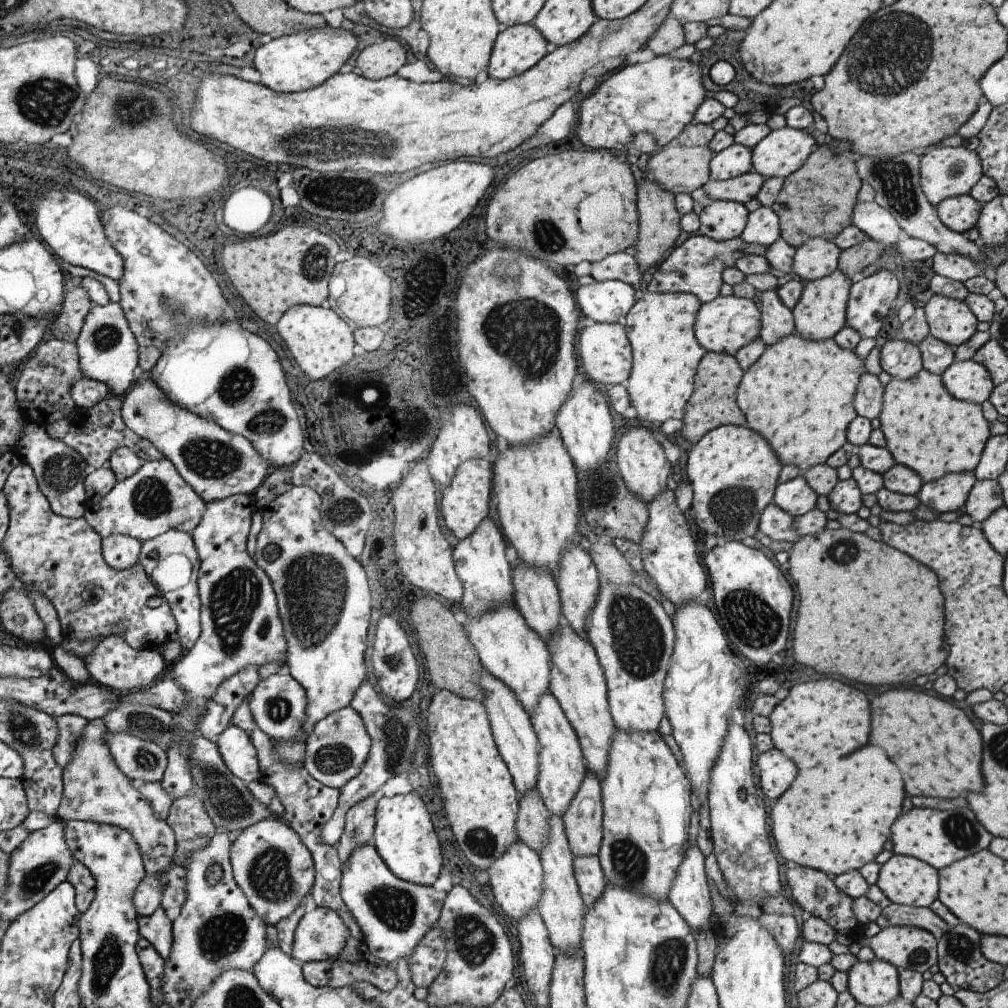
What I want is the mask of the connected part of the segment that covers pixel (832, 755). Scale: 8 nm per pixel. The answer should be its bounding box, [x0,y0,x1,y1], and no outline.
[768,678,870,768]

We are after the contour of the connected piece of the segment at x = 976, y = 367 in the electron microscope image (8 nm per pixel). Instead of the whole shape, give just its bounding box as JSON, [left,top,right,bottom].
[941,360,995,405]

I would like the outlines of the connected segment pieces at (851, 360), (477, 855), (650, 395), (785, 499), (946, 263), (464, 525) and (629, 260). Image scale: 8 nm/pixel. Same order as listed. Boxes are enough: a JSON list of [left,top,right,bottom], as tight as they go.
[[737,332,866,473],[427,689,519,869],[623,289,707,426],[773,475,818,517],[933,253,986,283],[441,458,492,539],[591,252,644,288]]

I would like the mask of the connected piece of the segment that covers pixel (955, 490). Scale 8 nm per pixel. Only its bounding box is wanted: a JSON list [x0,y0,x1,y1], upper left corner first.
[917,473,977,512]

